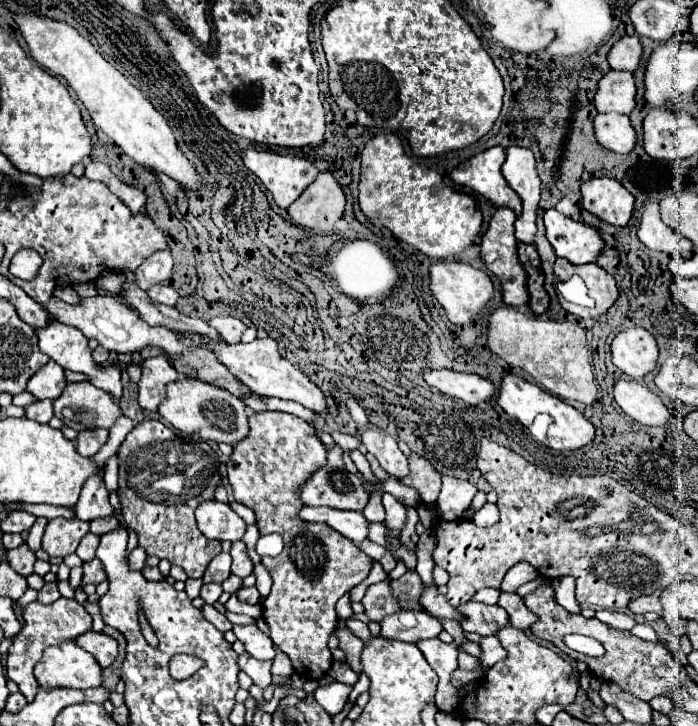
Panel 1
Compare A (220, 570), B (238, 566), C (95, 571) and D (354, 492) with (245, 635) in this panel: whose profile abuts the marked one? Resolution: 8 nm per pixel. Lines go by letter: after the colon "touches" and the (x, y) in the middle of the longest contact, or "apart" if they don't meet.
A: apart
B: apart
C: apart
D: apart

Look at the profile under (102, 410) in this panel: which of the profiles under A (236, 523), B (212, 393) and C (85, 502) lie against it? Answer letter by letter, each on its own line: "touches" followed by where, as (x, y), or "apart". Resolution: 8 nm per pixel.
A: apart
B: apart
C: apart

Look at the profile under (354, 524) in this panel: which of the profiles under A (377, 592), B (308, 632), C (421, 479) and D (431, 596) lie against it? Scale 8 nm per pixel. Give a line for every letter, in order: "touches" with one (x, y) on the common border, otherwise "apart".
A: apart
B: touches (327, 525)
C: apart
D: apart

